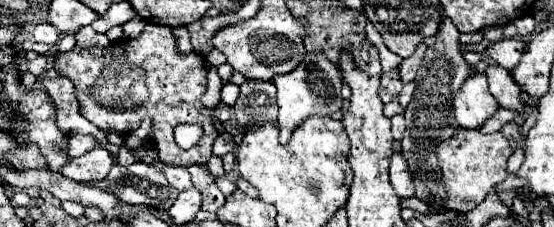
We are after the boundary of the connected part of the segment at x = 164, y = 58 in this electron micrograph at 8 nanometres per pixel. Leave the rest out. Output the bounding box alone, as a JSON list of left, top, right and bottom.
[55,25,215,167]

